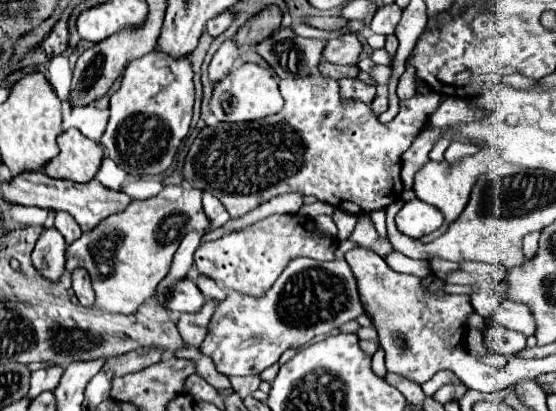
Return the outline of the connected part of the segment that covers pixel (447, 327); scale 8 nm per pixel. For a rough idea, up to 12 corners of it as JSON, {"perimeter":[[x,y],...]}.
{"perimeter":[[362,247],[345,260],[387,371],[509,387],[465,351],[469,295],[435,295]]}

